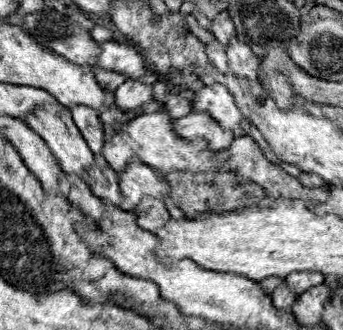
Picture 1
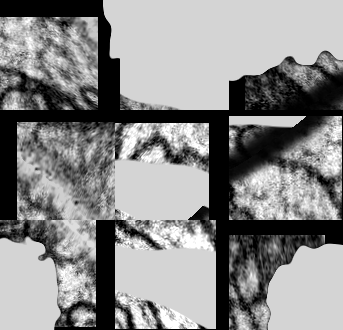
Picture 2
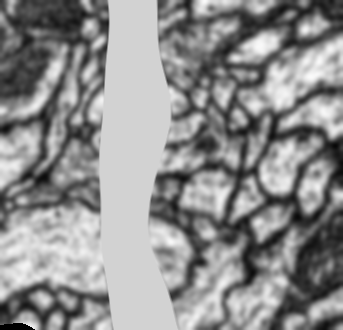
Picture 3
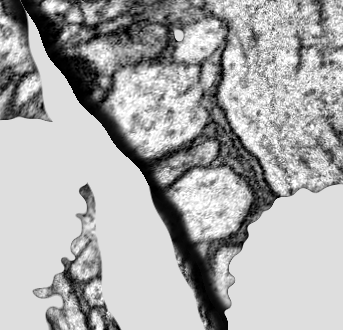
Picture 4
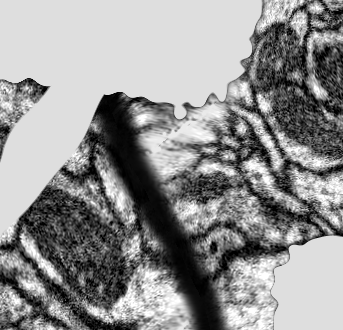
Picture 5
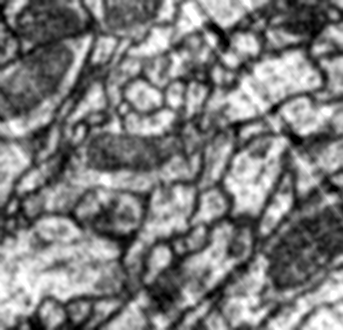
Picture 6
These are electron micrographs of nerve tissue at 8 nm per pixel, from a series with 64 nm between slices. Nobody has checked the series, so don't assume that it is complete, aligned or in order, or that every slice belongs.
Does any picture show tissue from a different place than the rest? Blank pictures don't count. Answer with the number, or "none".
4

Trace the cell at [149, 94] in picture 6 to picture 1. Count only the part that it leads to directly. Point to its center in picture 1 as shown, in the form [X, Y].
[216, 100]

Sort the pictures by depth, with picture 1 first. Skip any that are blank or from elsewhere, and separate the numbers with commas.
1, 2, 3, 5, 6

